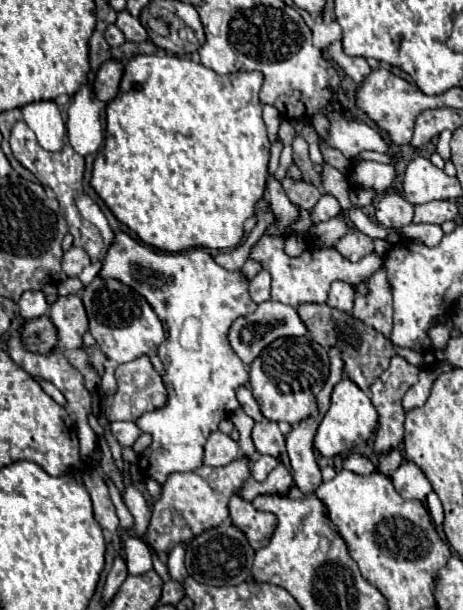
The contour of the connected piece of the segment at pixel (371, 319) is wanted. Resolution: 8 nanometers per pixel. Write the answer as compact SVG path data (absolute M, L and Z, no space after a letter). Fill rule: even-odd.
M379 269L369 281L369 295L357 295L353 315L363 323L371 325L375 331L383 333L385 339L391 339L393 331L393 305L391 291L383 269Z

